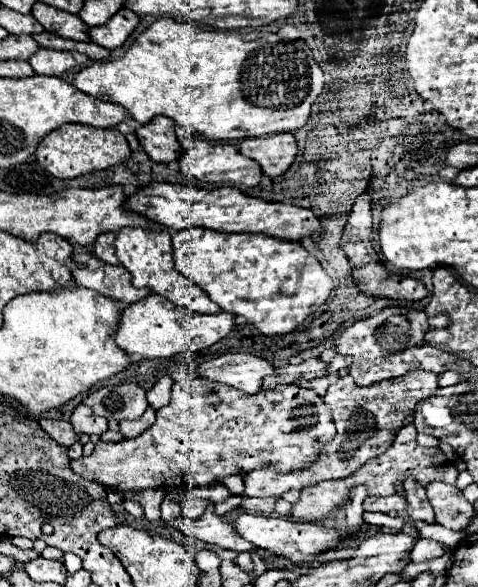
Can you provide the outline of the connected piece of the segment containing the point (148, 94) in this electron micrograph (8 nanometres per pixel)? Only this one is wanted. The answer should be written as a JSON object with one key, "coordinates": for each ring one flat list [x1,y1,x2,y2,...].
{"coordinates":[[159,17,135,39,123,57,83,67,71,83,87,95,125,107,141,125,149,123,155,115,165,115,175,123,185,125,189,131,205,135,209,141,223,141,265,137,303,127,309,119,313,101,323,89,323,71,315,63,305,41,259,43,251,41,241,31,225,33,203,28,195,22]]}

